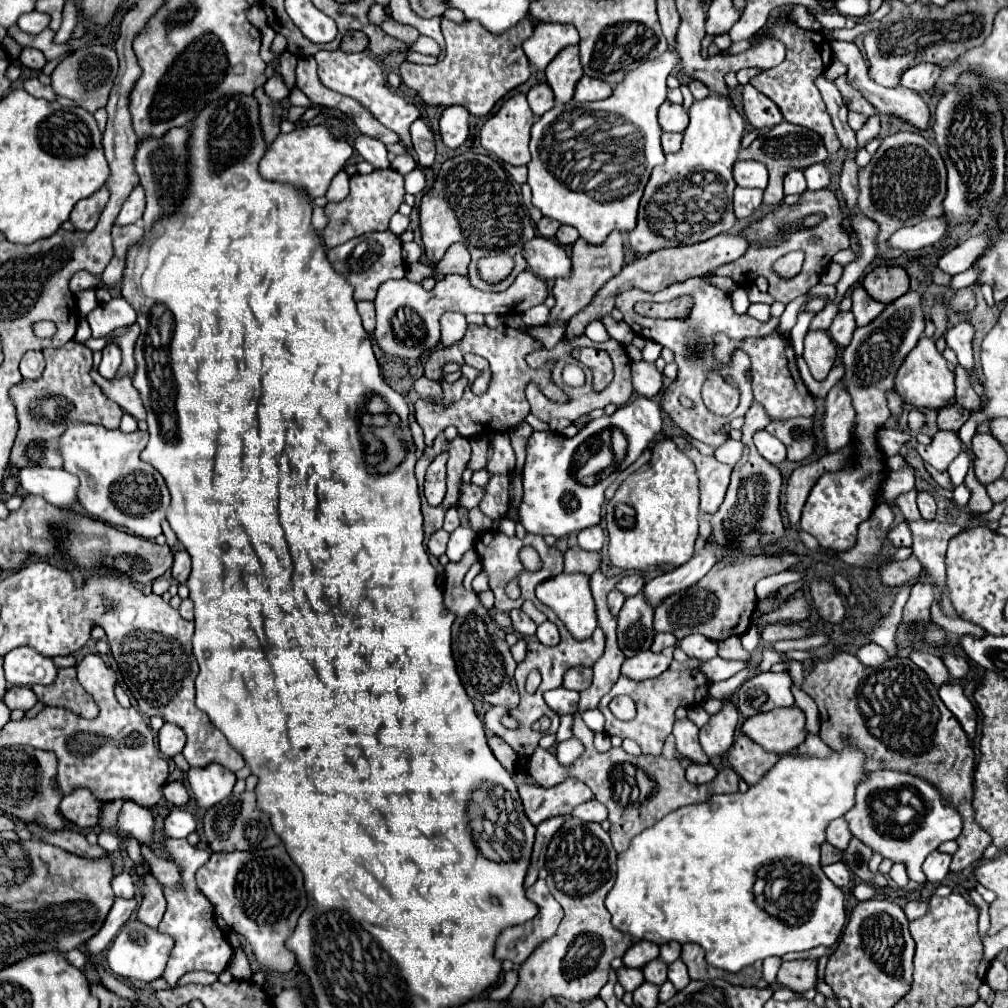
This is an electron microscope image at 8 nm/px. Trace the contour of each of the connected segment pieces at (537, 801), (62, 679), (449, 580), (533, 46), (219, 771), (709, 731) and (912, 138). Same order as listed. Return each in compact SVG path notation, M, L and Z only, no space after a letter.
M565 780L559 786L553 788L541 788L531 784L519 784L517 786L525 816L533 826L539 822L553 818L553 816L569 816L571 810L585 800L593 798L593 792L589 786L585 786L579 780Z
M59 668L59 674L53 684L49 686L35 684L33 692L37 694L37 700L45 702L47 706L67 708L89 720L93 720L99 714L97 702L93 700L93 696L87 690L81 692L81 684L77 680L75 668Z
M469 550L459 562L449 562L445 566L445 586L443 598L445 608L455 614L453 622L453 658L457 664L457 674L463 682L465 692L473 700L487 702L491 706L505 706L515 708L519 704L519 694L515 686L515 666L517 662L511 656L509 644L505 642L505 632L493 622L489 610L479 602L475 592L463 588L463 576L467 574L469 566L477 560L477 552Z
M537 22L533 34L523 42L523 50L537 70L545 70L547 64L569 44L579 44L575 26L559 22Z
M213 762L205 768L191 768L187 772L187 776L189 776L191 790L195 794L197 806L205 808L205 810L215 806L217 802L225 800L235 786L235 774L225 770L217 762Z
M731 698L723 700L723 708L709 718L709 722L701 728L701 746L709 758L725 754L735 738L739 722L739 712Z
M897 132L883 138L871 162L865 168L859 168L859 200L855 206L857 214L873 218L879 226L877 258L895 260L903 254L903 250L889 244L889 238L899 228L943 216L945 190L947 170L937 144L925 140L919 132Z

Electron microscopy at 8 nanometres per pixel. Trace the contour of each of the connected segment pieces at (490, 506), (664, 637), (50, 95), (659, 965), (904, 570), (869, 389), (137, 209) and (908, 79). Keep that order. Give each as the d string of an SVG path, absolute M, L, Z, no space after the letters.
M491 474L479 508L493 520L501 520L509 508L509 476Z
M663 632L663 634L657 634L653 644L651 644L651 650L653 652L659 652L661 648L667 648L667 646L675 646L677 644L677 638L673 638L673 634L669 632Z
M37 76L25 80L25 82L23 82L23 88L25 88L25 92L29 92L29 94L35 96L35 98L45 98L45 100L49 100L49 102L55 100L53 88L51 88L51 86L43 86L43 84L37 80Z
M653 960L649 962L645 968L643 968L643 974L645 974L645 980L651 982L651 984L657 984L661 986L665 980L667 980L667 964L661 962L661 960Z
M911 556L905 562L891 562L885 568L881 568L879 580L885 586L897 588L897 586L903 586L909 580L919 578L919 574L921 574L921 564L917 562L917 556Z
M909 290L905 296L891 302L885 312L875 318L871 324L857 328L851 344L843 352L843 364L847 368L843 382L847 392L853 396L853 404L857 410L857 426L853 430L855 436L855 462L845 470L823 474L813 486L801 516L801 530L809 532L817 538L823 548L831 548L835 552L849 550L857 540L857 526L865 522L873 508L875 496L881 486L881 480L887 476L885 456L877 446L877 430L889 418L889 408L885 400L885 392L893 390L895 374L905 360L905 356L915 348L917 340L923 334L923 308L921 296Z
M137 186L129 198L123 202L121 206L121 212L115 220L117 226L125 226L125 224L135 224L141 216L143 216L143 210L145 210L145 194L141 190L141 186Z
M917 64L909 70L905 70L905 74L901 76L901 86L915 90L915 92L929 92L937 80L937 76L941 74L941 68L937 64Z

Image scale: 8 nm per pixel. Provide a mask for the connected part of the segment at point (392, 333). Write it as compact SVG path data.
M523 270L511 288L505 292L483 292L469 284L467 276L445 276L441 278L431 292L423 290L421 284L413 284L407 278L401 280L389 280L381 284L377 298L375 298L375 310L377 310L377 328L373 332L375 342L379 348L387 354L399 356L399 358L419 358L425 352L433 350L439 344L441 332L439 332L439 318L445 312L479 312L479 314L499 314L509 316L513 312L523 312L523 308L533 308L545 302L549 296L547 282L537 278L531 270Z

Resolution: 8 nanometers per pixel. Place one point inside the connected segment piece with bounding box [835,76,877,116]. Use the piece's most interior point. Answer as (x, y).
(855, 102)

